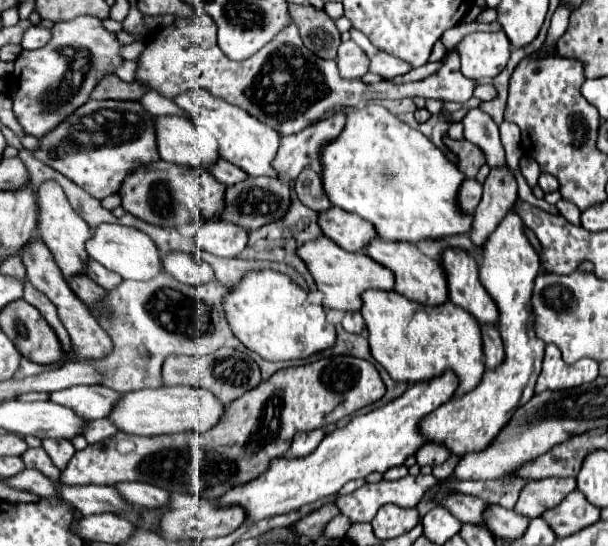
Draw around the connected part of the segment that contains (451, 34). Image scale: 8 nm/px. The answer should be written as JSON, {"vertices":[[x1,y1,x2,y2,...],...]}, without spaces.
{"vertices":[[472,21,472,23,458,23,454,29,448,29,442,35,442,43,446,45,448,51,452,51,468,33,476,33,476,31,500,31,502,27,498,25,498,21,492,23,480,23,480,21]]}

